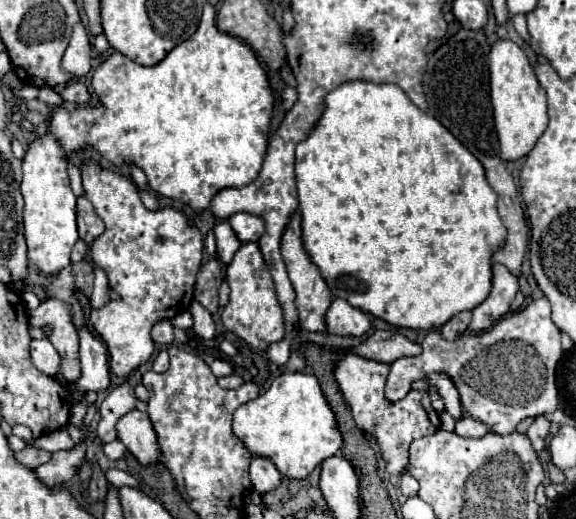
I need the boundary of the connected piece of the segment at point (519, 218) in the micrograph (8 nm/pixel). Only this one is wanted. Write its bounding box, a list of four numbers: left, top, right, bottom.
[424,29,528,277]

